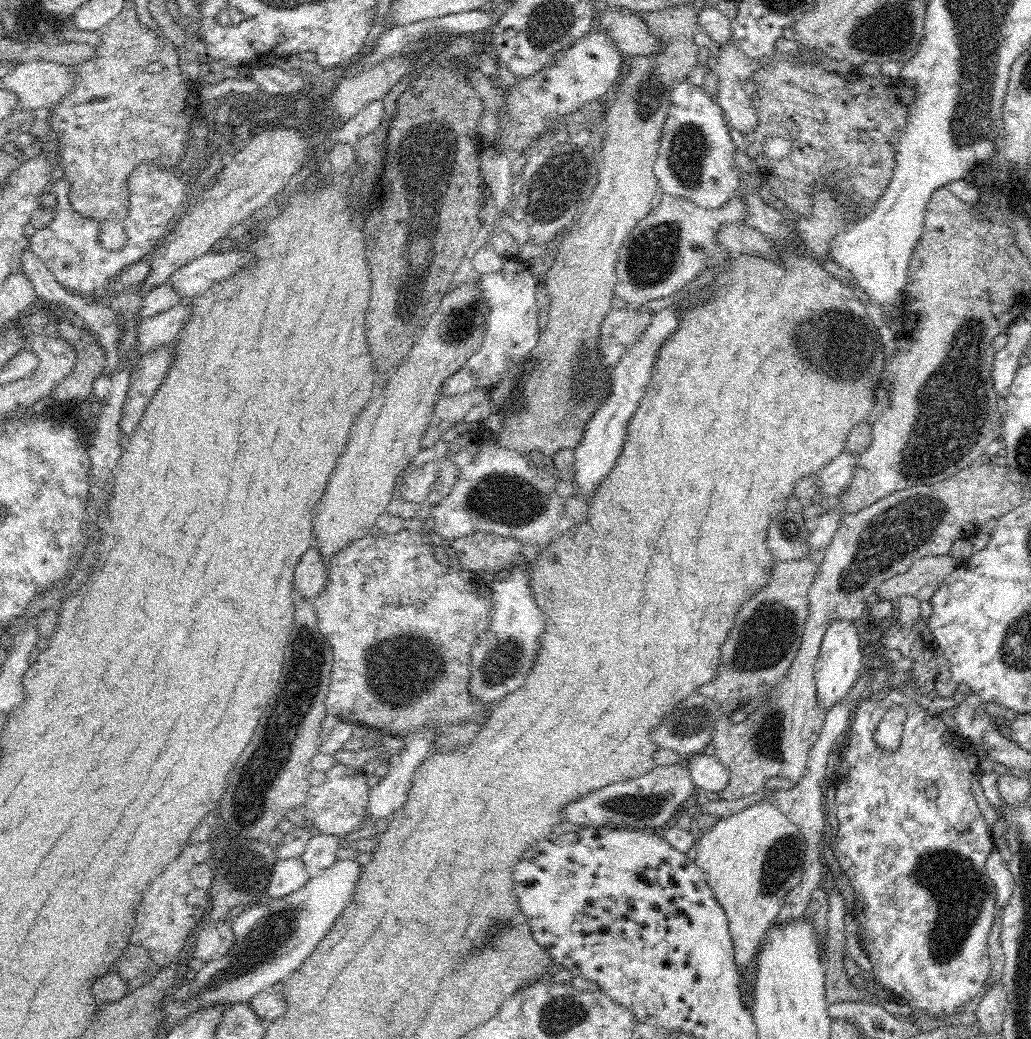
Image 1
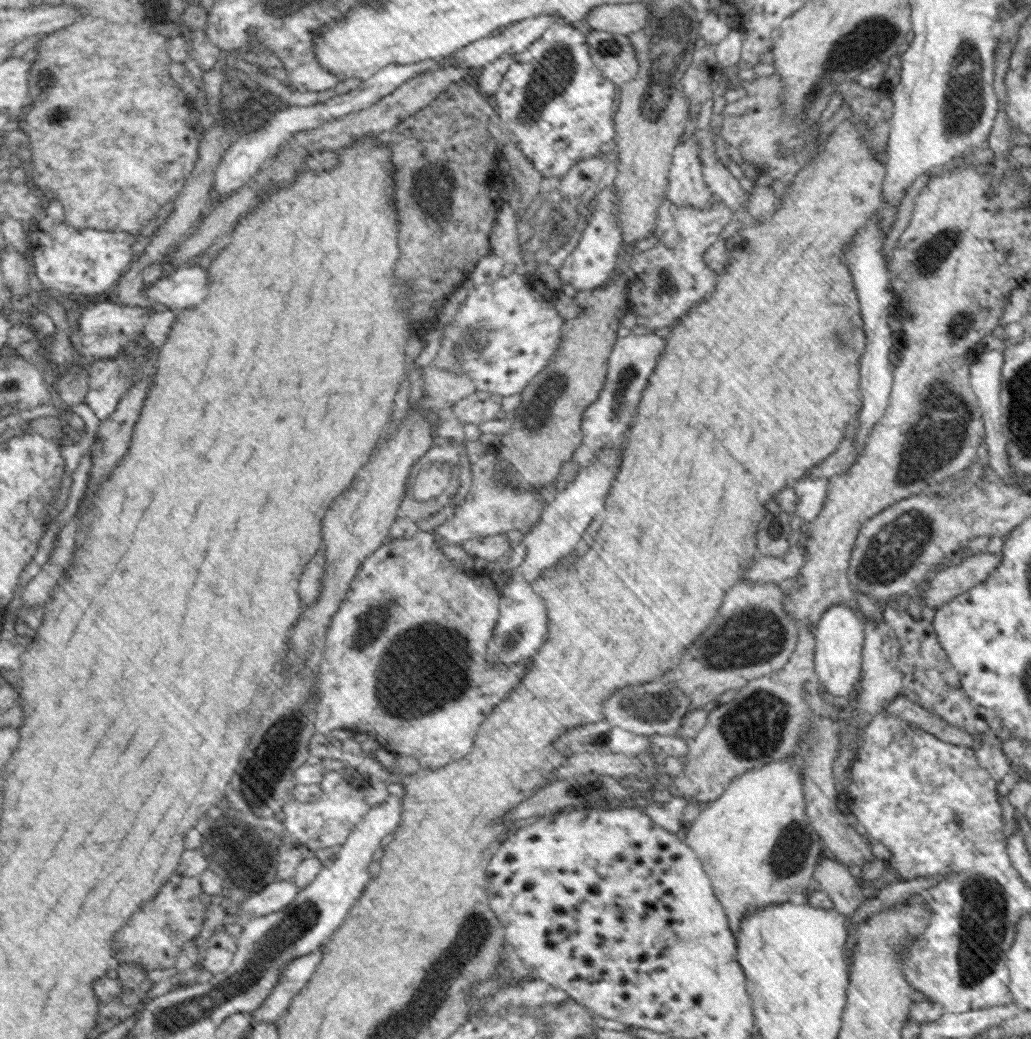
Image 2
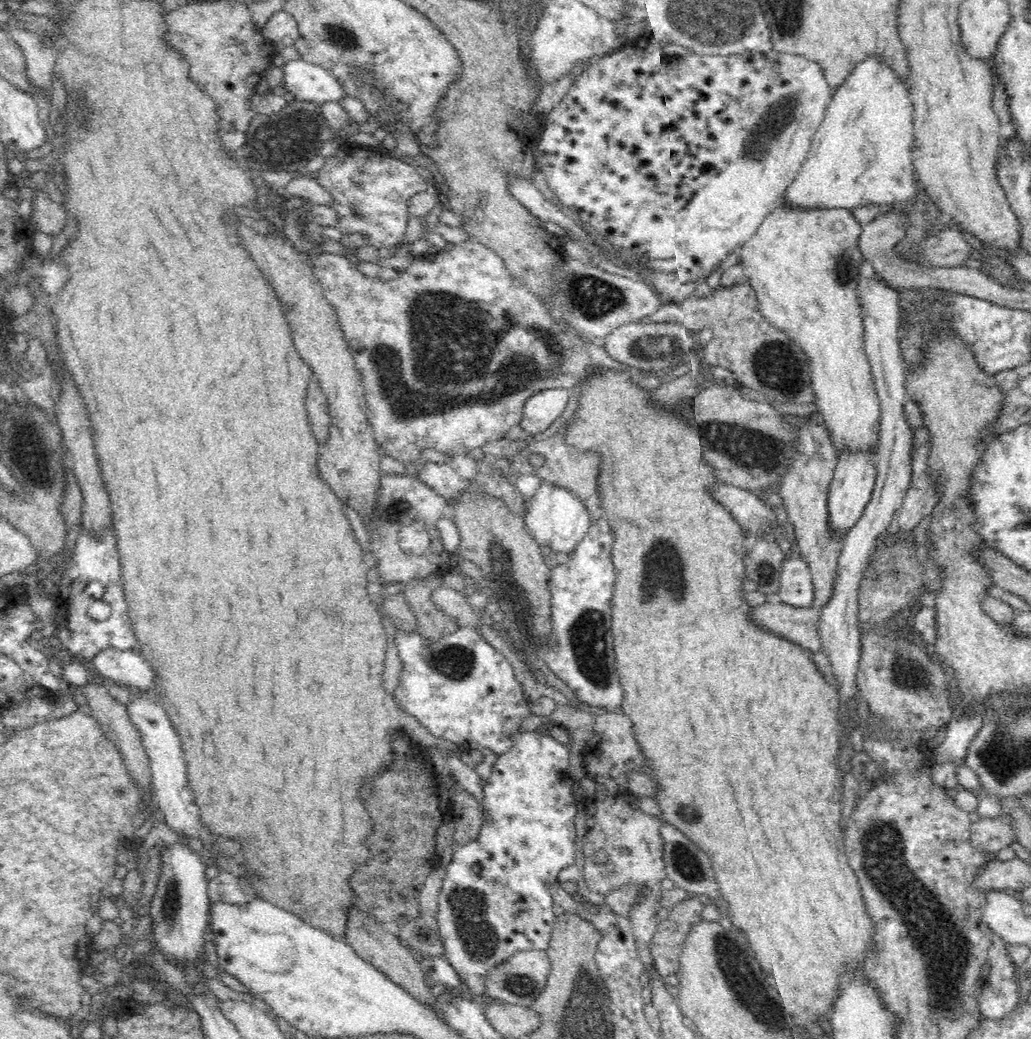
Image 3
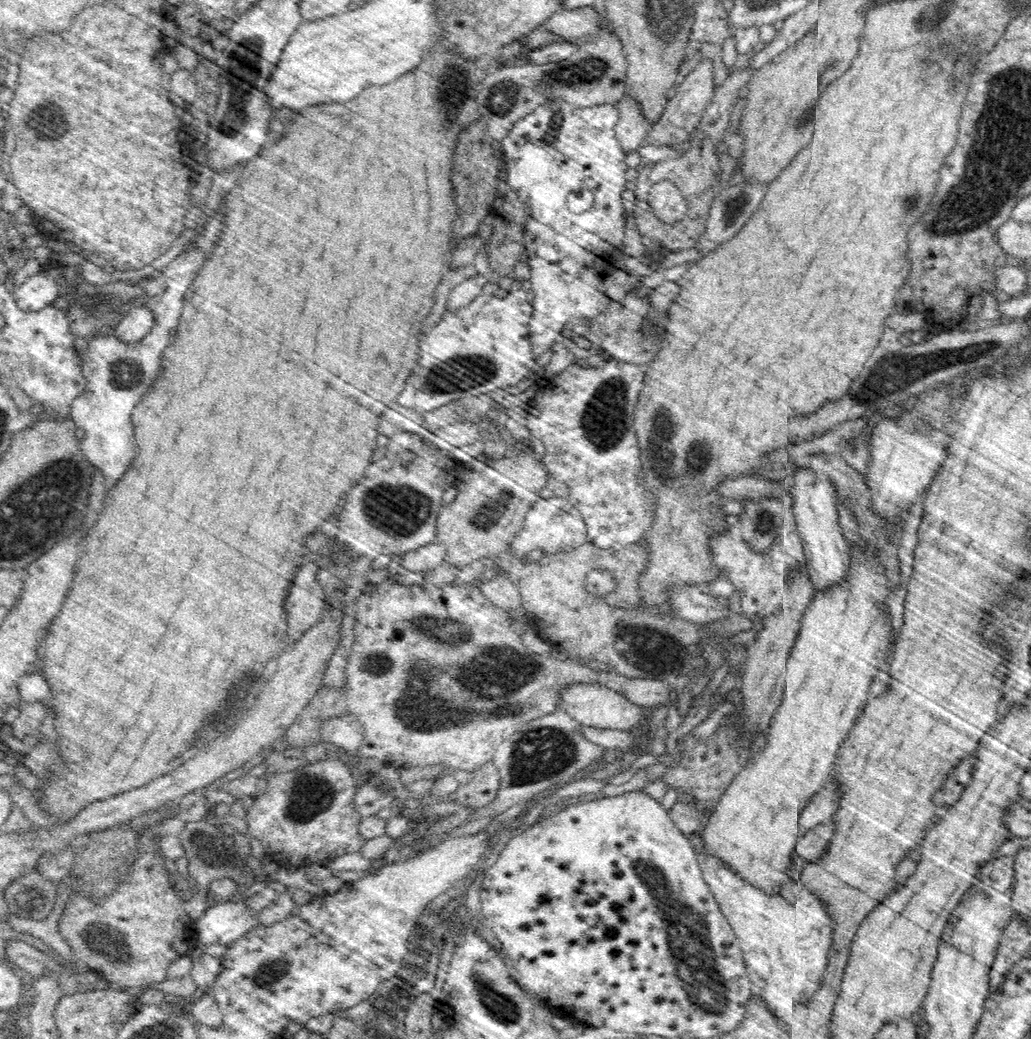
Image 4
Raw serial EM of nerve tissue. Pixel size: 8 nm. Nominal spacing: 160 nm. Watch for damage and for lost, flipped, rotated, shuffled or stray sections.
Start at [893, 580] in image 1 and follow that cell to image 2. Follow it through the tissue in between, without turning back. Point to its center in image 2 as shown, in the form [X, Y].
[947, 584]

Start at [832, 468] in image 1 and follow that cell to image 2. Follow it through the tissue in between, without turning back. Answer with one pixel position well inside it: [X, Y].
[811, 494]

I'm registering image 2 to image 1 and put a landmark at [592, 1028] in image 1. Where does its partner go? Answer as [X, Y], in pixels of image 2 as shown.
[566, 1028]

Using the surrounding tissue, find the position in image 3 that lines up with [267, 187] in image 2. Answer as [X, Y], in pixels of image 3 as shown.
[213, 794]

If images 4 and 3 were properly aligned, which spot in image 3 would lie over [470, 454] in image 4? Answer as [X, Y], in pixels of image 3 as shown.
[455, 577]

